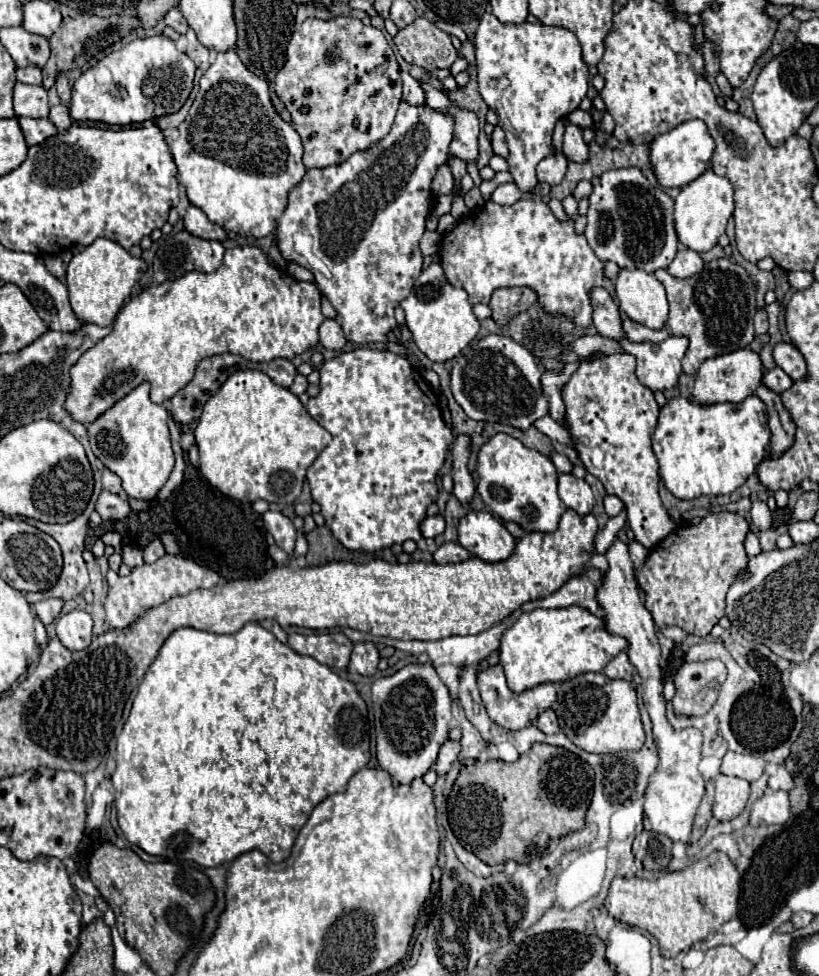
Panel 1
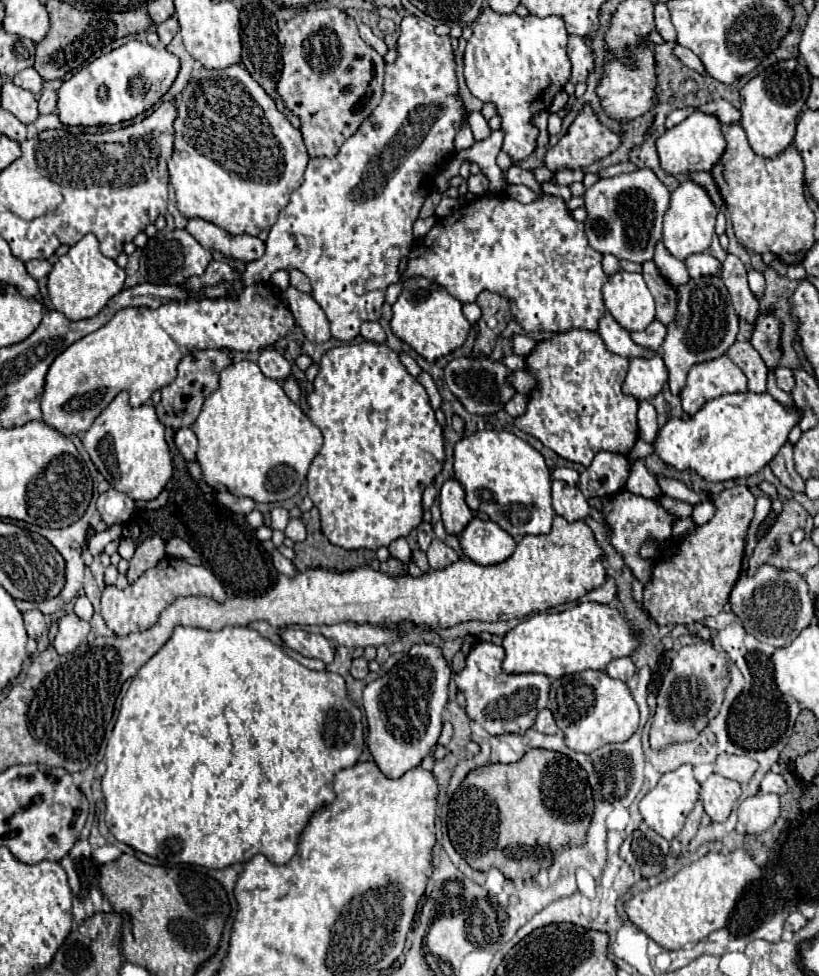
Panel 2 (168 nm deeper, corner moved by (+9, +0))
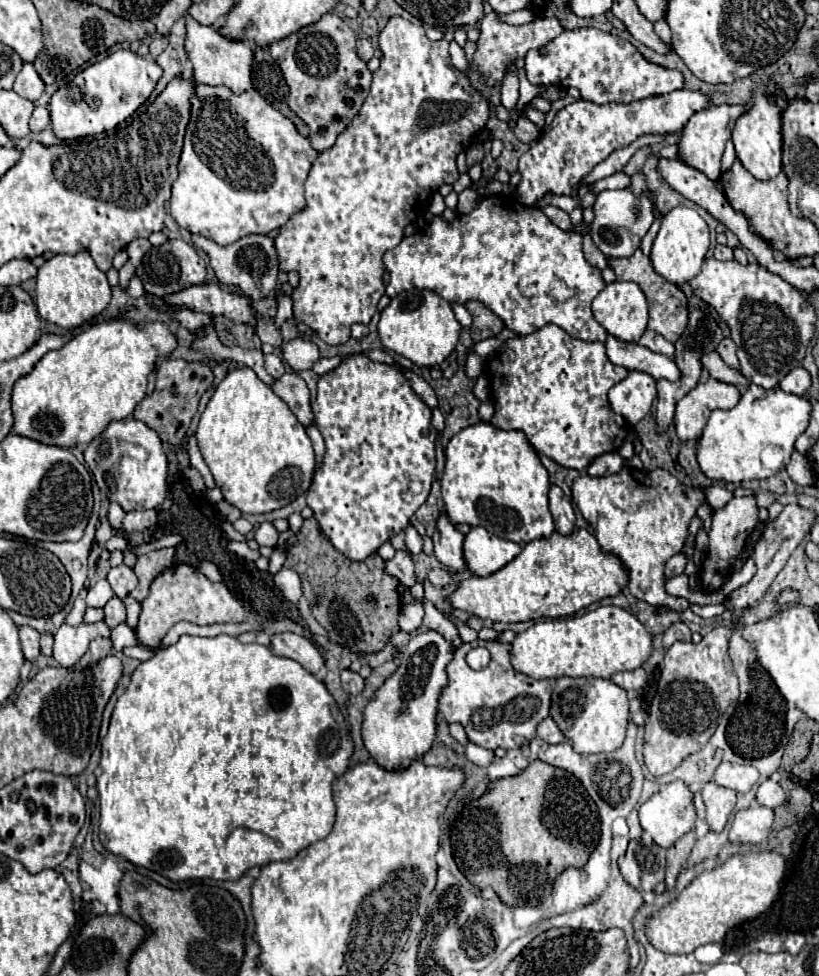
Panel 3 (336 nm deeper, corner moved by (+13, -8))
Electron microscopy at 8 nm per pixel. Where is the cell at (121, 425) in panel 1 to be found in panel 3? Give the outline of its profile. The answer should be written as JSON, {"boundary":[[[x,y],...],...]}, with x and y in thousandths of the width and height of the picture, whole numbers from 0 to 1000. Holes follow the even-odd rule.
{"boundary":[[[164,427],[134,431],[132,438],[103,460],[103,470],[115,485],[122,503],[129,505],[134,513],[147,515],[151,524],[188,522],[203,509],[205,472],[198,452],[188,440]]]}

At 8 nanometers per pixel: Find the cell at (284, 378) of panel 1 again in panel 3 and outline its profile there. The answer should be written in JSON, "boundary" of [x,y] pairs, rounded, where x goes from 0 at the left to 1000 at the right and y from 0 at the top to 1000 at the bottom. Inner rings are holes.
{"boundary":[[[322,364],[322,376],[325,376],[325,380],[327,380],[332,386],[337,386],[337,388],[349,382],[347,372],[344,372],[344,368],[342,368],[339,364]]]}

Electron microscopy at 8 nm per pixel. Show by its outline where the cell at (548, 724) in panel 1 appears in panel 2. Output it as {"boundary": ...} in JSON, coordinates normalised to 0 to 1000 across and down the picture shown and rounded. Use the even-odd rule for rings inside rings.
{"boundary":[[[662,726],[657,731],[654,741],[652,741],[652,747],[659,749],[659,751],[667,751],[667,753],[676,753],[676,751],[684,749],[681,743],[679,743],[679,739],[676,739],[676,735],[674,735],[674,728],[672,726]]]}

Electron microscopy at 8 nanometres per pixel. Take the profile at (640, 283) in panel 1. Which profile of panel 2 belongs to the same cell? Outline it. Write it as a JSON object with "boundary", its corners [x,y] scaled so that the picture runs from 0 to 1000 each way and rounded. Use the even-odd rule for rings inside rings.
{"boundary":[[[755,278],[735,294],[740,319],[764,337],[786,339],[799,329],[799,304],[781,280]]]}

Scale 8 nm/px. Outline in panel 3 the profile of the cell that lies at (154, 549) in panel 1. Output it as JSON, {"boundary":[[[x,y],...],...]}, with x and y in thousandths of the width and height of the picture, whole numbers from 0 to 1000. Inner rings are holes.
{"boundary":[[[190,563],[166,573],[166,579],[161,581],[164,587],[168,589],[168,601],[161,606],[164,614],[176,614],[181,610],[183,595],[210,579],[210,571],[212,571],[212,563]]]}

